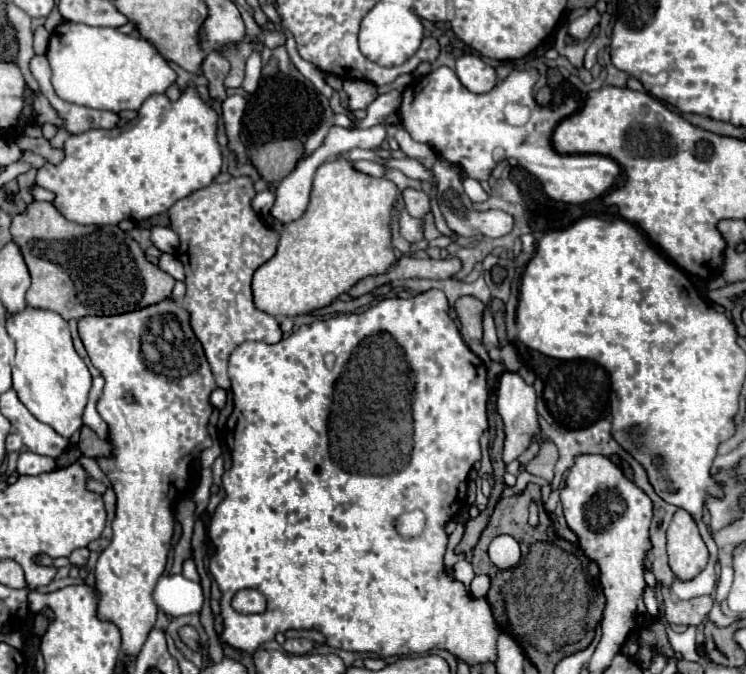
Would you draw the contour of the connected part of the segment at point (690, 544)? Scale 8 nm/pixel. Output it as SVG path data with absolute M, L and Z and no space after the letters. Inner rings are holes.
M676 510L666 538L668 562L674 576L678 580L696 578L708 562L708 548L696 528L694 518L686 510Z

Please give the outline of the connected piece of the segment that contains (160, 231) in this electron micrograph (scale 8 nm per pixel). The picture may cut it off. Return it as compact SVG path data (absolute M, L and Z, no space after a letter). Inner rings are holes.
M154 226L150 232L152 232L150 240L160 252L168 252L168 254L176 252L176 248L178 248L178 234L174 230L164 228L164 226Z

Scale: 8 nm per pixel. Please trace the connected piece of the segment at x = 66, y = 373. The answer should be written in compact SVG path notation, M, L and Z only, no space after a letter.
M26 308L6 318L6 330L16 342L12 388L20 402L36 420L52 426L60 436L70 438L82 428L82 414L92 388L92 374L74 350L68 322L56 312Z

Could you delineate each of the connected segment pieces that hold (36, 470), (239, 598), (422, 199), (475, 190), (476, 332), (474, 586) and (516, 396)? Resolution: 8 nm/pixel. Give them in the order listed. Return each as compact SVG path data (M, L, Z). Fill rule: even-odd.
M32 452L19 454L17 460L17 470L20 475L37 476L44 472L52 472L56 468L56 462L46 456L38 456Z
M240 590L234 596L232 606L242 614L258 614L266 610L266 598L258 590Z
M408 188L402 192L402 198L404 198L404 206L410 216L424 218L430 212L430 196L426 192Z
M472 178L464 180L464 190L466 190L466 194L468 194L468 198L472 202L484 202L488 198L488 194L482 190L482 186L476 180L472 180Z
M472 296L458 298L454 304L454 310L462 324L460 334L462 334L464 342L470 346L470 350L474 354L478 354L480 360L484 360L488 364L488 352L482 344L482 312L484 312L484 308L486 308L486 304Z
M476 576L470 584L470 596L472 598L484 598L490 588L490 578L488 576Z
M504 372L500 386L498 386L498 400L496 400L496 410L502 416L504 422L504 462L516 460L532 442L536 436L540 436L540 422L538 422L538 412L536 410L537 394L534 386L527 384L516 374L516 372Z

